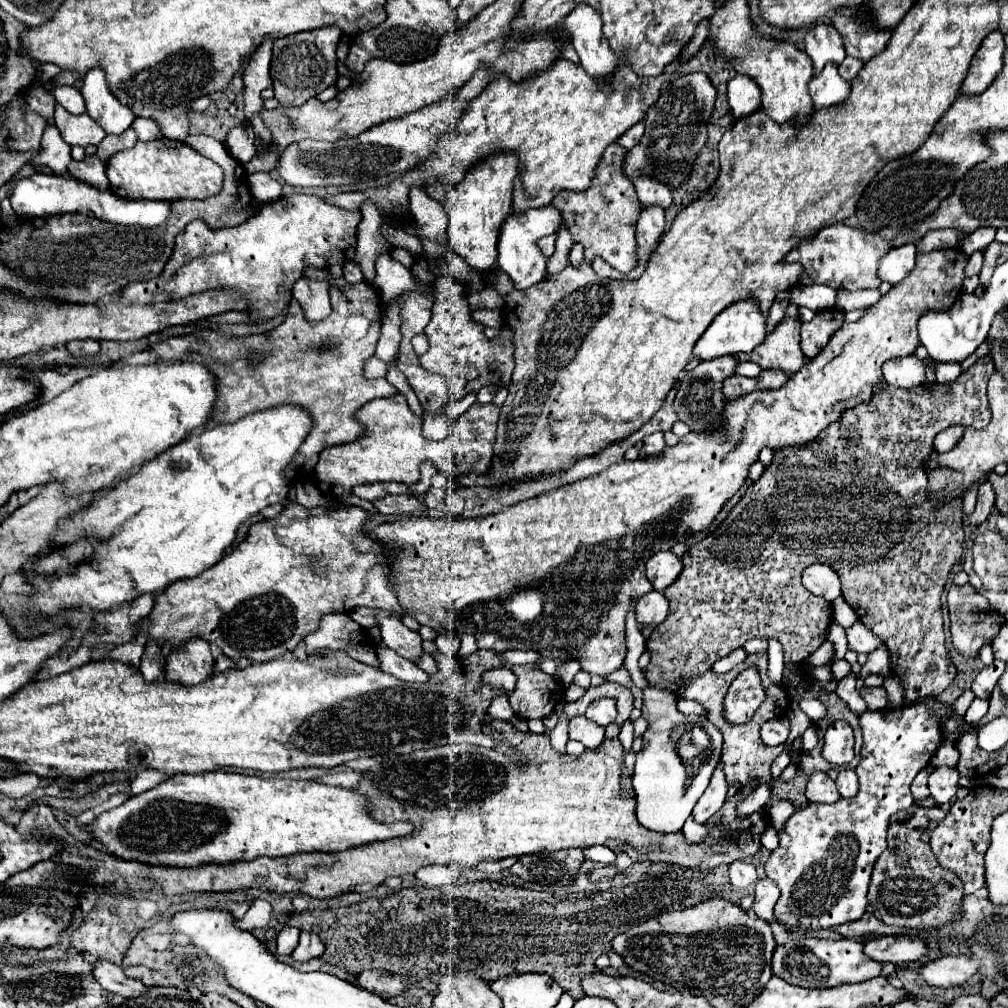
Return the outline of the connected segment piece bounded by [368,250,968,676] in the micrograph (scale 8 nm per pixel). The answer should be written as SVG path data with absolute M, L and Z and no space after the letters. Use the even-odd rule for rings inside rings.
M934 250L928 254L918 254L916 256L916 266L914 270L896 286L892 286L892 290L888 294L882 296L882 300L874 306L870 306L866 310L866 314L856 322L856 324L844 324L840 330L834 333L830 338L830 342L826 344L826 348L814 358L810 360L806 366L802 366L796 376L792 376L780 390L766 390L766 392L752 392L748 396L742 396L738 400L732 400L724 406L724 418L722 418L722 428L718 432L688 432L686 436L680 438L676 448L666 448L664 454L660 454L660 458L638 458L634 462L622 460L620 464L612 464L610 468L606 468L604 472L596 474L596 476L588 476L582 478L578 482L572 484L564 484L556 490L550 490L546 494L540 494L536 498L518 502L498 514L490 514L484 518L472 518L472 520L446 520L446 518L438 518L432 520L428 516L418 516L418 518L406 518L406 520L396 520L396 522L386 522L380 524L372 530L368 530L368 534L372 534L372 538L376 538L378 542L384 542L386 546L394 548L394 560L392 560L392 580L398 592L398 600L402 606L402 612L406 616L416 618L420 624L430 626L434 632L444 634L444 636L460 636L464 632L472 634L476 638L478 648L488 648L488 650L534 650L538 652L542 658L552 658L552 660L578 660L582 664L582 670L588 674L600 674L600 676L610 676L612 670L620 668L626 656L626 614L630 610L630 606L634 602L638 602L644 594L648 594L652 590L652 584L648 582L644 570L646 570L646 562L652 554L656 554L656 550L670 550L676 542L684 542L686 538L704 532L716 518L716 514L722 510L722 506L740 490L740 486L744 484L744 480L748 478L748 468L758 460L760 450L772 448L772 450L780 450L786 446L802 446L808 444L812 440L818 438L818 434L830 426L832 422L840 420L842 412L848 408L854 408L858 404L868 404L872 400L872 392L878 384L884 382L882 378L882 364L890 358L900 358L900 356L910 356L916 352L916 348L920 346L918 340L918 320L920 314L926 314L928 310L948 310L948 306L952 306L952 302L956 302L956 298L962 294L962 282L964 282L964 268L966 268L968 256L962 250ZM520 588L536 588L544 594L544 610L542 614L528 622L516 622L510 616L498 616L494 614L494 602L506 602L514 592L518 592Z

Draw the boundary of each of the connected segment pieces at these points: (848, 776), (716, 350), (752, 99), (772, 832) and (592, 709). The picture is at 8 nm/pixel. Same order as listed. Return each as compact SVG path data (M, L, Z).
M840 770L836 778L836 786L842 798L852 798L858 794L858 776L854 770Z
M744 300L744 302L736 302L732 306L728 306L726 310L722 310L714 322L706 328L706 332L700 336L700 340L696 342L692 356L698 360L714 360L720 356L728 356L728 354L738 354L738 352L750 352L756 346L760 346L766 338L766 328L764 328L766 316L760 312L758 304L754 300Z
M738 74L728 82L728 104L734 118L744 118L760 108L760 88L752 78Z
M768 826L764 832L762 832L762 836L760 836L760 842L762 842L762 846L766 848L766 850L776 850L776 844L778 844L778 836L776 836L776 828L774 826Z
M596 698L586 710L586 718L606 728L616 718L616 700L614 698Z

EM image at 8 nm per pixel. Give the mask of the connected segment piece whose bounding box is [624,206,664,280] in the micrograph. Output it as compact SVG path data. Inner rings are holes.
M648 206L640 212L636 242L638 242L638 268L626 274L626 280L636 280L642 276L650 254L656 250L660 238L664 234L664 210L660 206Z

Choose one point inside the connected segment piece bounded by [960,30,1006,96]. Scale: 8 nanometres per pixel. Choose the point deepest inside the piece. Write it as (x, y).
(987, 63)

